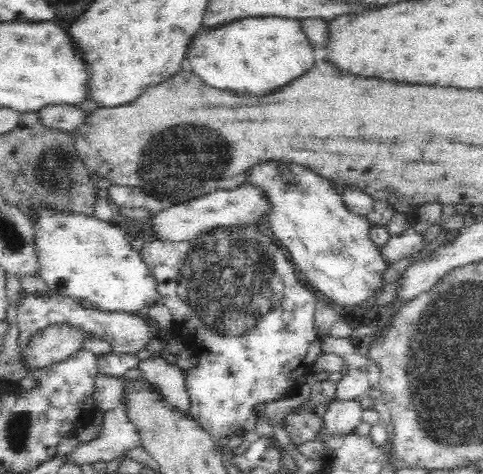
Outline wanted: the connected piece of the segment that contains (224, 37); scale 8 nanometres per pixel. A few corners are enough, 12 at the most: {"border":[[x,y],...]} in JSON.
{"border":[[298,19],[199,30],[186,67],[213,88],[265,96],[307,74]]}

